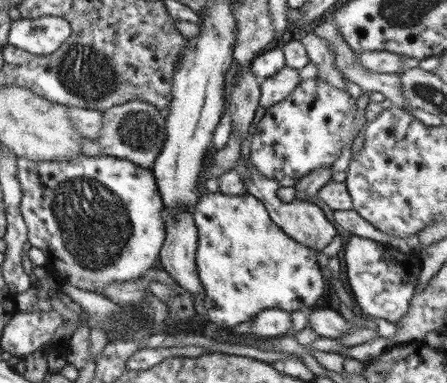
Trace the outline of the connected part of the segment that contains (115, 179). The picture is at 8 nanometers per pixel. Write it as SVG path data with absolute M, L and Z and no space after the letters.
M81 153L63 160L31 160L16 157L16 179L20 186L19 212L26 226L27 242L33 248L39 248L46 255L46 269L56 275L57 284L70 284L81 290L102 294L109 282L123 282L125 280L138 281L149 269L153 268L164 236L163 203L159 196L152 172L127 159L115 158L109 155L85 156Z

